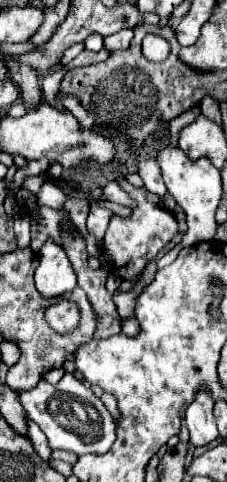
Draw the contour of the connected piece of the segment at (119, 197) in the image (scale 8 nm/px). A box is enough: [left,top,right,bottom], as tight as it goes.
[101,181,133,207]

